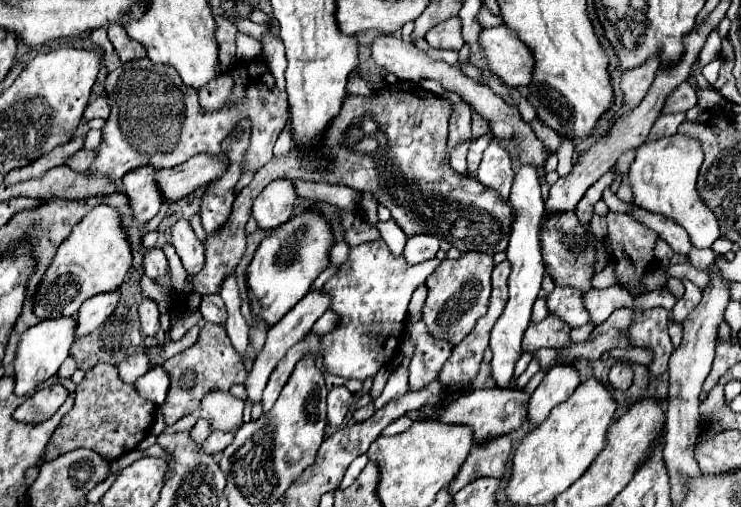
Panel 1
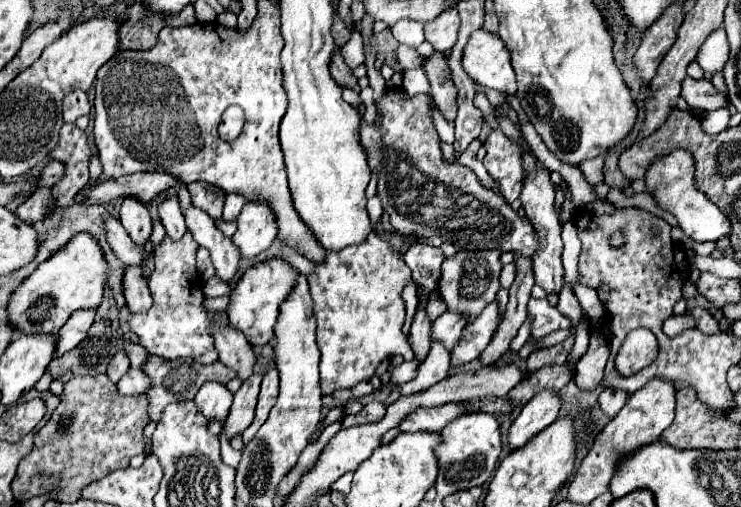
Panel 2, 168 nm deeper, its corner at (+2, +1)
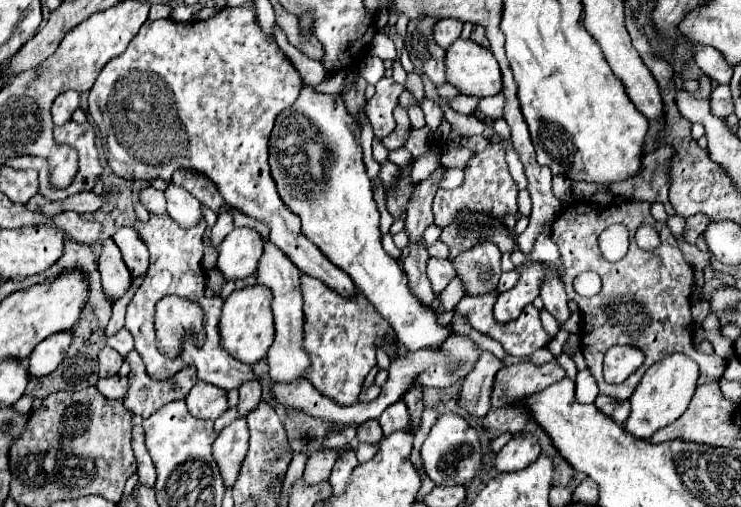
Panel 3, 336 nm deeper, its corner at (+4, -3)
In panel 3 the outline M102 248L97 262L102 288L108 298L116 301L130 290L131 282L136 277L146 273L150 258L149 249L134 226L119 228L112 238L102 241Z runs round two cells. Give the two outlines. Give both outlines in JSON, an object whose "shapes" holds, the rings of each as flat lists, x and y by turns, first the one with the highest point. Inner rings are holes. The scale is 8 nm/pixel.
{"shapes":[[[134,226,119,228,112,239,117,244,133,278,146,273,150,258,149,249,145,242,142,242,137,229]],[[112,238,104,239,102,248,97,262,102,288,108,298,116,301,130,290,134,278]]]}

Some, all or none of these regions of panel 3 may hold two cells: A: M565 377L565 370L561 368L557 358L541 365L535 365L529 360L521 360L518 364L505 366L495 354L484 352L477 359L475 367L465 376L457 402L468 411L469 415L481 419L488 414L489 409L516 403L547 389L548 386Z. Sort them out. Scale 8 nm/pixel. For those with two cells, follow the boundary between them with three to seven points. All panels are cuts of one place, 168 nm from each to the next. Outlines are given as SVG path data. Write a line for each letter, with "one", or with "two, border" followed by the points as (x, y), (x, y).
A: two, border (504, 365), (496, 372), (491, 384), (489, 403), (492, 407)

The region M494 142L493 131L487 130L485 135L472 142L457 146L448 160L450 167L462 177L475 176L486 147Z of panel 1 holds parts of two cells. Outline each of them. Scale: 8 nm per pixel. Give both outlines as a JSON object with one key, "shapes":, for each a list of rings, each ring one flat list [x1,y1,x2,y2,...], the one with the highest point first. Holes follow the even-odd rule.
{"shapes":[[[487,130,485,135,481,135,478,139,472,139,472,142,470,142,466,156,466,164,471,176,476,175,483,153,486,147,492,142,494,142,494,136,493,131,490,130]],[[470,142,464,143,462,146,457,146,456,150,452,151,452,156,448,160,450,167,455,170,457,175,461,175,462,177,470,177,471,173,469,168,467,168,466,164,466,156,470,146]]]}

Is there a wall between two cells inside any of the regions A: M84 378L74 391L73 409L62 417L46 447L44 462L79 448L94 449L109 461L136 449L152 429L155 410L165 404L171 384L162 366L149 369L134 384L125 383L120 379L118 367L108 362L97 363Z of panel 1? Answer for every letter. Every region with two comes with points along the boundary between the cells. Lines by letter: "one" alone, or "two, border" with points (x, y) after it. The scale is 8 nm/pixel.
A: two, border (134, 384), (137, 392), (156, 407)

